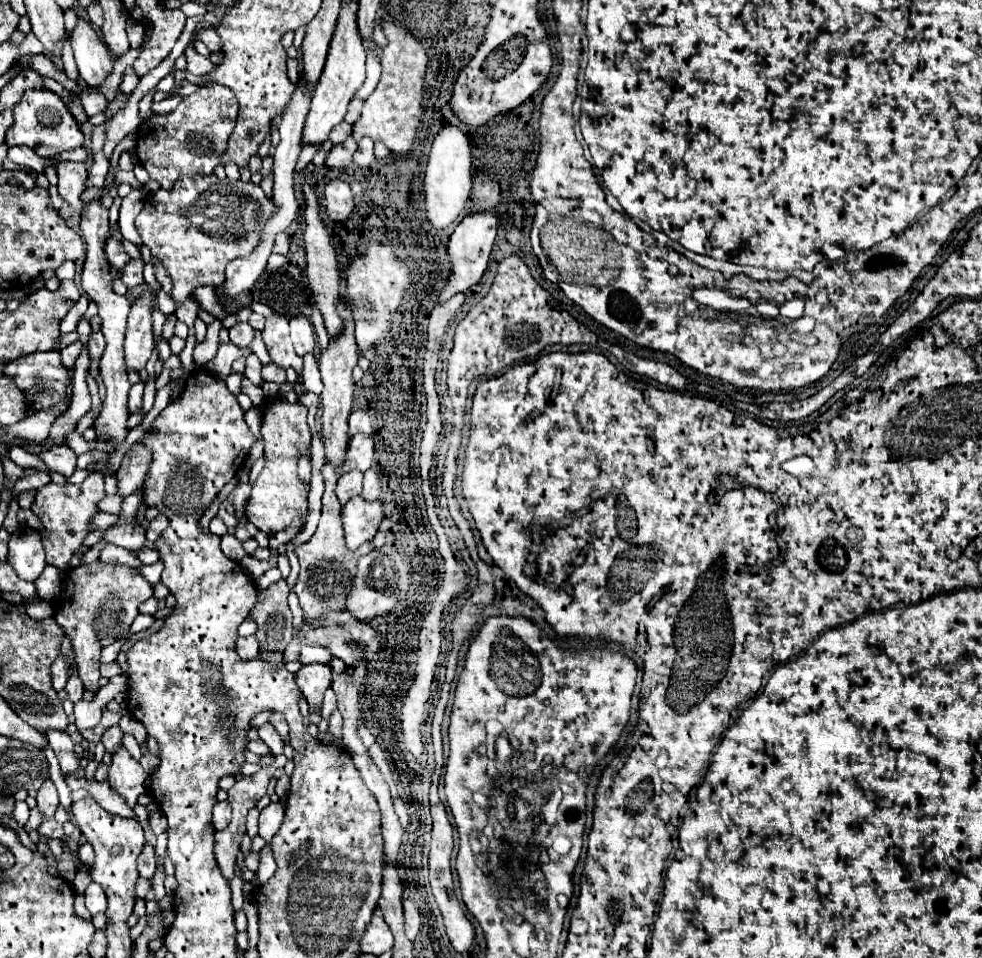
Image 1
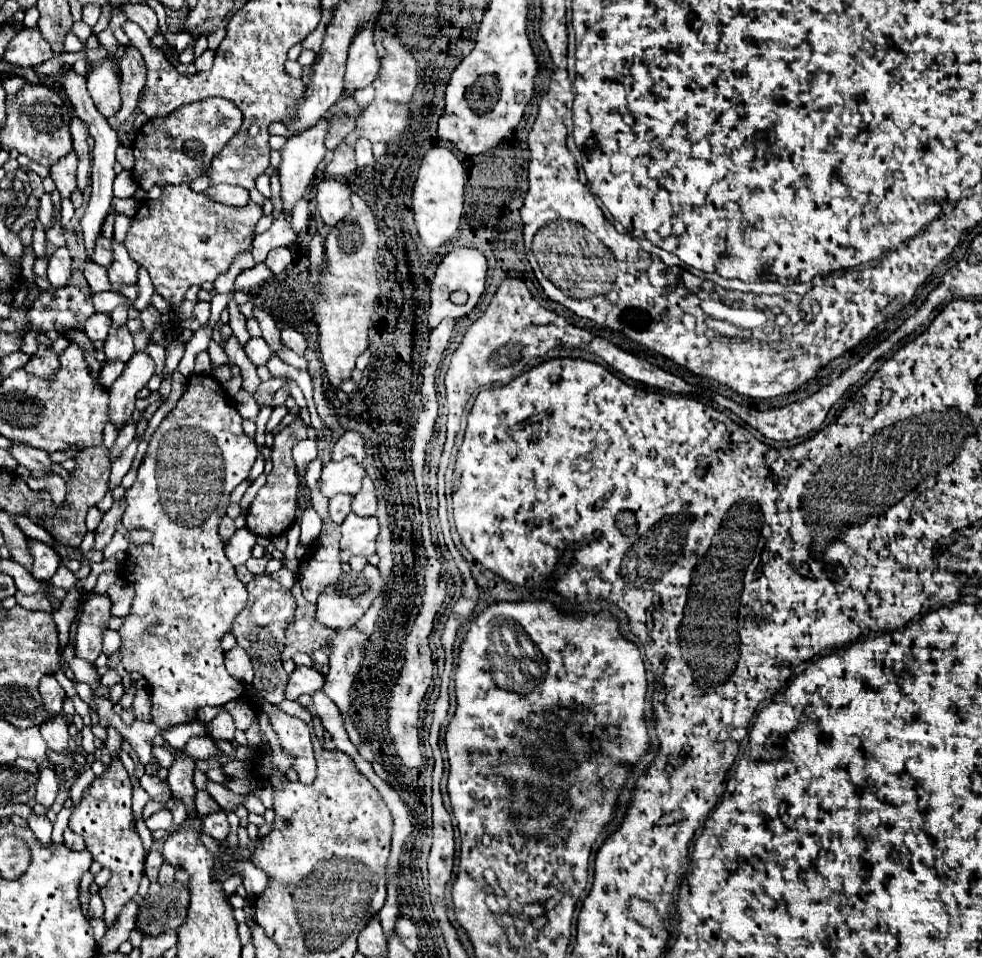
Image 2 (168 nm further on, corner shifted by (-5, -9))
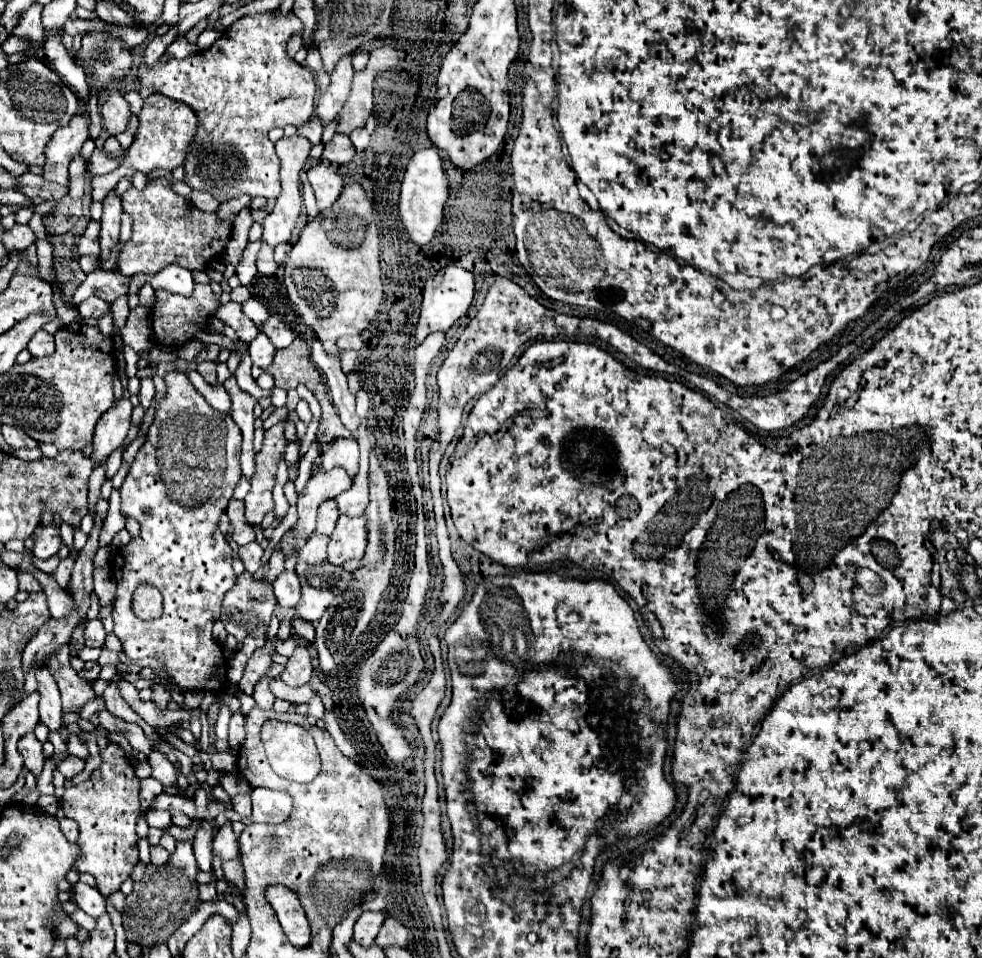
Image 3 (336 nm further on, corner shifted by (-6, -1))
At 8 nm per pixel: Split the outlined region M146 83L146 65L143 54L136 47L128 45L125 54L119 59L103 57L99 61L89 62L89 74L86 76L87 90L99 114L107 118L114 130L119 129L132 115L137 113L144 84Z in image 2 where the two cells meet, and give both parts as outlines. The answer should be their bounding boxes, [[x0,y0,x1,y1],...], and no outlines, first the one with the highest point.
[[107,45,146,130],[86,57,122,118]]

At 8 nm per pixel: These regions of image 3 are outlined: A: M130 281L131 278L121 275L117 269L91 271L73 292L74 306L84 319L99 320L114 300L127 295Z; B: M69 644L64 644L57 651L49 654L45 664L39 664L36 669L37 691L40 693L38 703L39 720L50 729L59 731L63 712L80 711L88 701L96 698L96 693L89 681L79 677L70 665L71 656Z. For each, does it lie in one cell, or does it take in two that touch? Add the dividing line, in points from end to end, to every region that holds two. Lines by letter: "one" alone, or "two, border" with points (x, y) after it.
A: two, border (109, 304), (105, 300), (91, 295), (76, 305)
B: two, border (46, 663), (58, 687), (63, 711)

